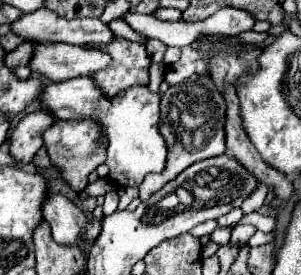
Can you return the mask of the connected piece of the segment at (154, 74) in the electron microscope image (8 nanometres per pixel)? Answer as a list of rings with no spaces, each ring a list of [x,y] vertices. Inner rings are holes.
[[[152,63],[149,67],[150,81],[148,88],[153,92],[159,92],[160,85],[164,80],[164,63]]]

